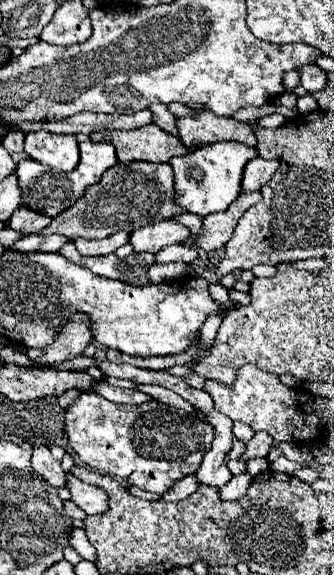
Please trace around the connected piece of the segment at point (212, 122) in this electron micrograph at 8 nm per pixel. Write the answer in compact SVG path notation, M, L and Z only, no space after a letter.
M197 109L197 117L183 117L177 119L181 141L187 149L191 147L205 147L217 141L239 141L249 147L257 145L255 139L255 125L239 123L235 119L217 117L211 111Z

